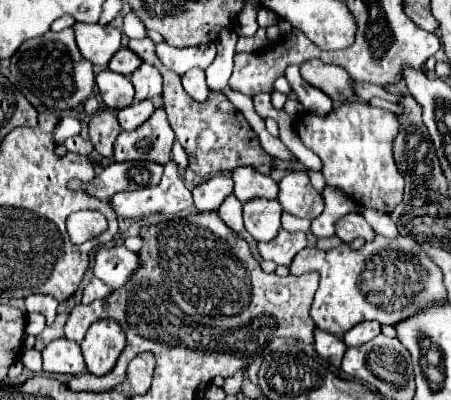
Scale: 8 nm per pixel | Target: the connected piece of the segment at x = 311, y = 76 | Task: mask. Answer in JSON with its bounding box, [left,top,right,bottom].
[300,59,354,105]

